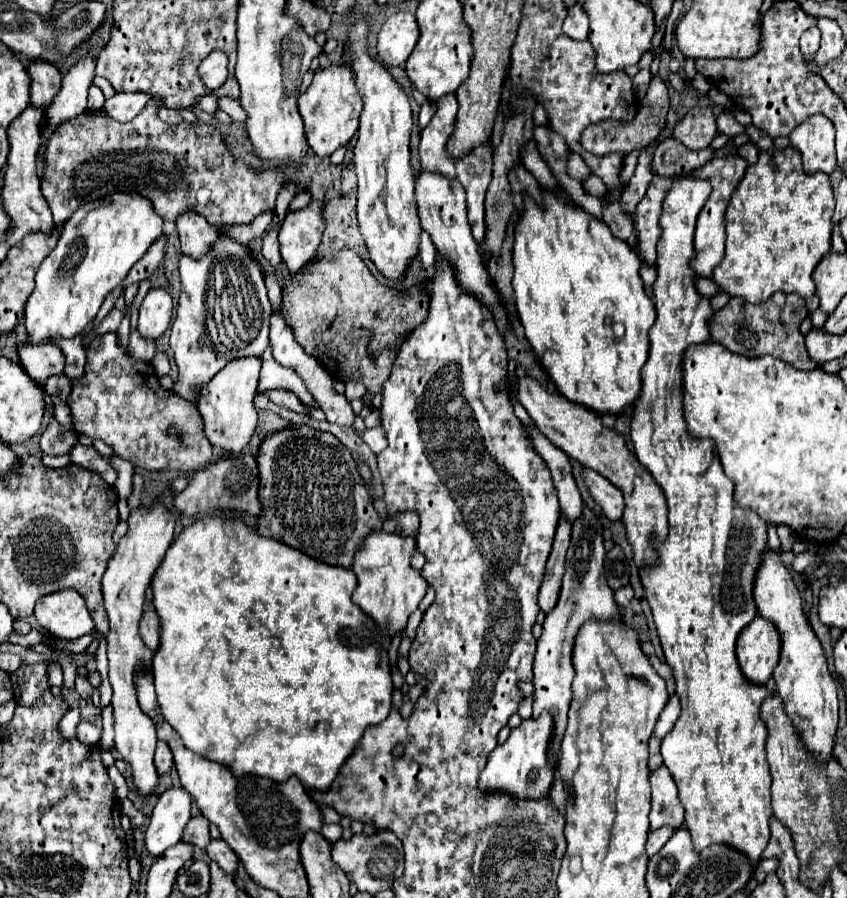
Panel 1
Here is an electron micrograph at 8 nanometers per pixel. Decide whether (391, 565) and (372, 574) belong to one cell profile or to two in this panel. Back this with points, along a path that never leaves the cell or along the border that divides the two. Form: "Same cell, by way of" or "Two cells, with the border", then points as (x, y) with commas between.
Same cell, by way of (382, 574)

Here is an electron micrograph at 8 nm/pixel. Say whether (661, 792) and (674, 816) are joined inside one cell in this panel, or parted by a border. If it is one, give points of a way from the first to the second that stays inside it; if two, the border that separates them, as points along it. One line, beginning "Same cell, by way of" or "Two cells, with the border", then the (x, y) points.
Same cell, by way of (667, 801)

